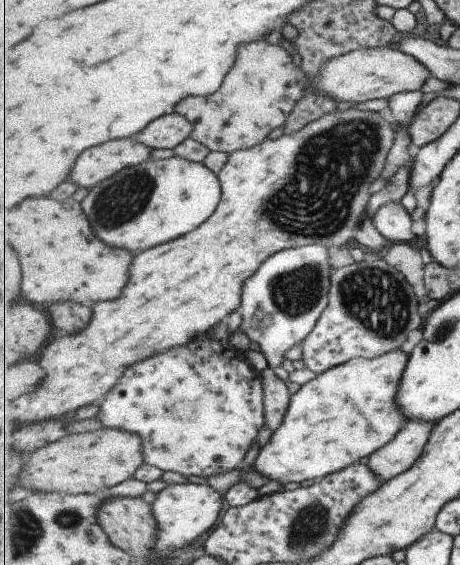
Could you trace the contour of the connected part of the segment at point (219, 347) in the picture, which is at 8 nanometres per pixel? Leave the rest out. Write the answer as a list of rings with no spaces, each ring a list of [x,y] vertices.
[[[206,336],[196,337],[186,346],[178,346],[130,366],[125,377],[107,394],[96,417],[106,428],[122,428],[138,434],[145,446],[146,463],[185,477],[208,478],[239,470],[250,448],[258,442],[260,433],[267,427],[262,379],[260,372],[256,372],[230,343],[210,340]]]

